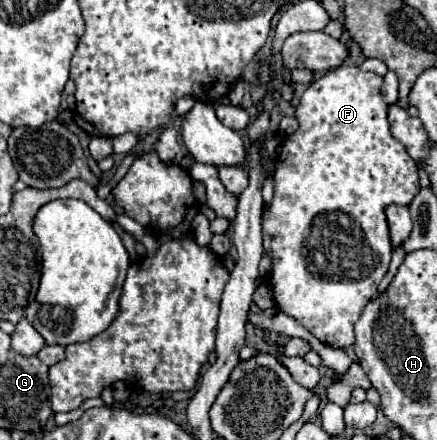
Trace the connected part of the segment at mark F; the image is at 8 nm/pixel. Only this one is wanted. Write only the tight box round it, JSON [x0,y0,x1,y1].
[263,65,419,349]

